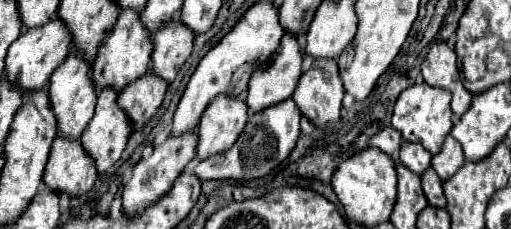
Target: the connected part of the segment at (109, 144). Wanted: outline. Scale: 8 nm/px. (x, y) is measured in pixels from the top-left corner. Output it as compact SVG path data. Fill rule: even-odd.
M102 90L102 94L98 94L94 118L90 120L90 126L86 126L86 134L80 138L86 152L94 158L98 172L108 170L120 160L132 132L132 124L122 114L116 98L118 94L114 94L114 90Z

